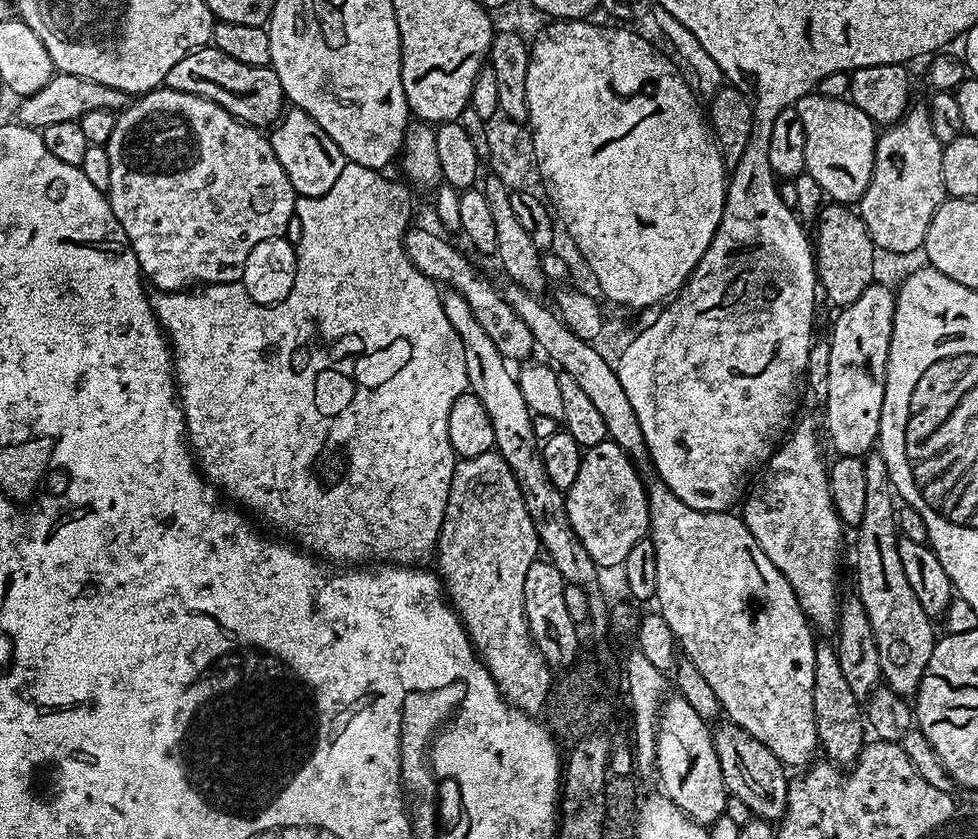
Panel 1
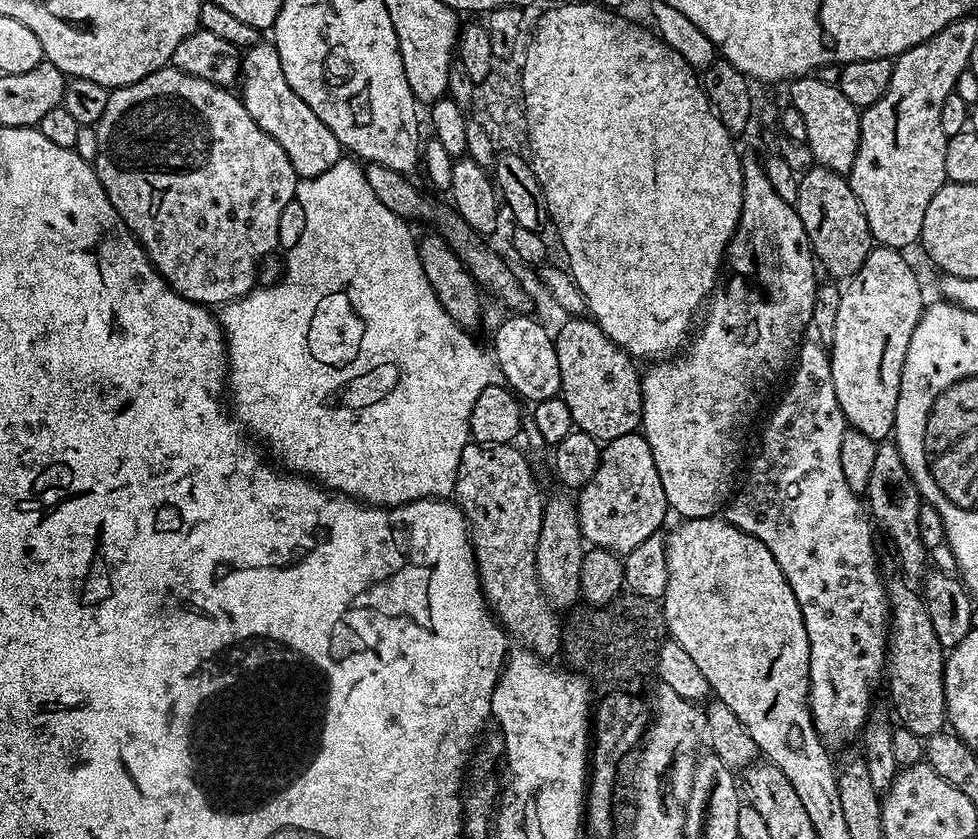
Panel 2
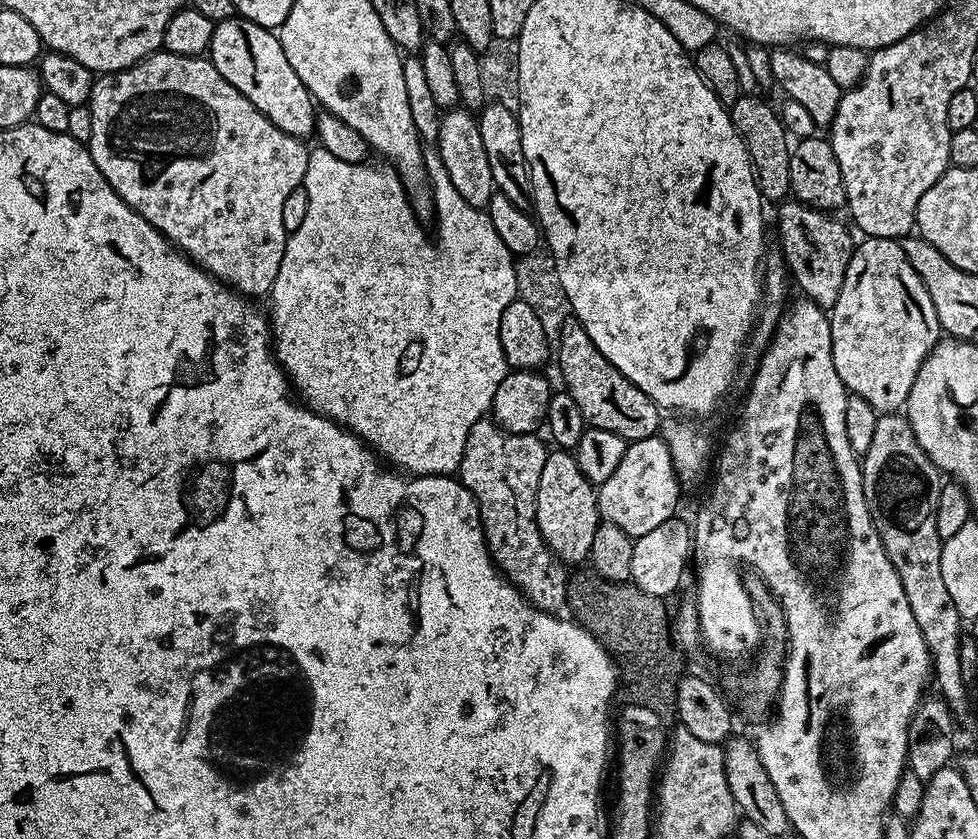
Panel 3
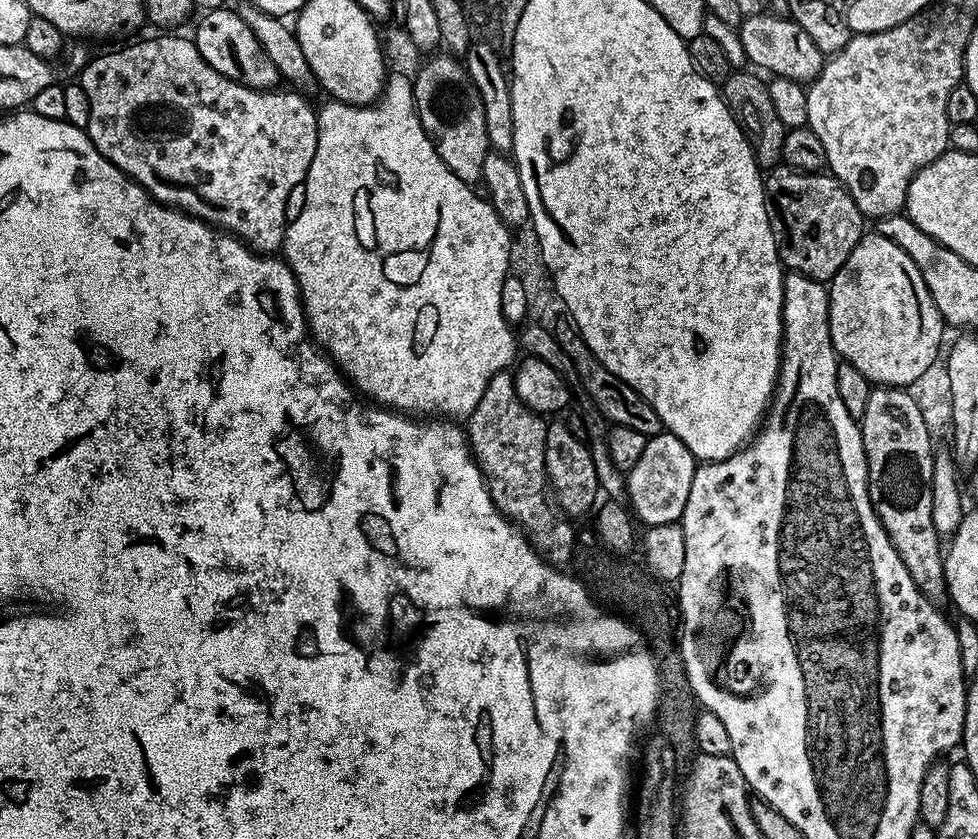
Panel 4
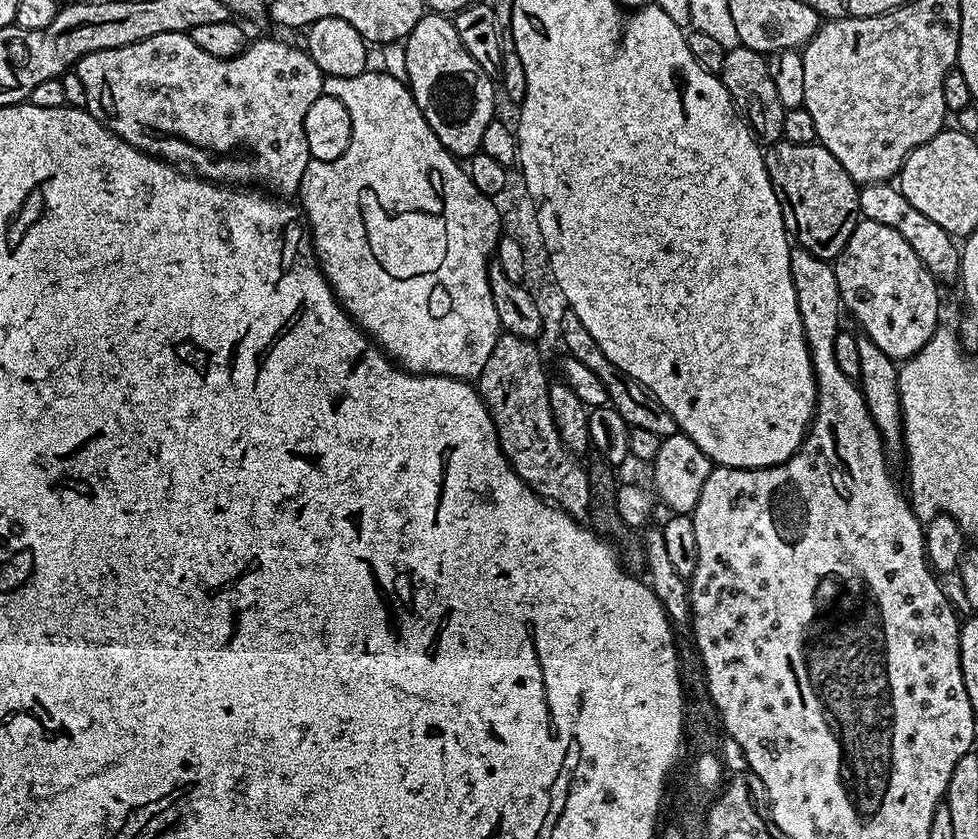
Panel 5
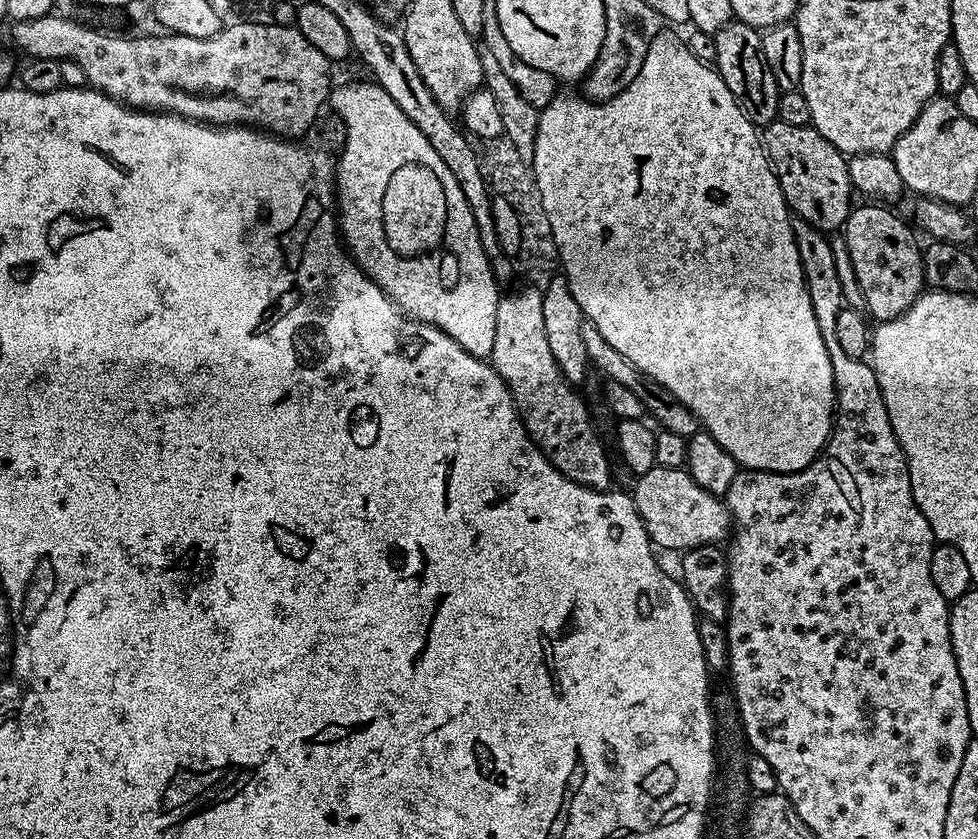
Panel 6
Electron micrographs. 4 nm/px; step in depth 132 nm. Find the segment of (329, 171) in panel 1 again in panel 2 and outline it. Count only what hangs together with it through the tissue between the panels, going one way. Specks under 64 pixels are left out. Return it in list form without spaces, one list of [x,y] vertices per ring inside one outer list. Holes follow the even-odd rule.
[[[275,43],[254,44],[243,53],[243,84],[242,99],[250,118],[254,118],[260,129],[270,134],[282,150],[286,150],[286,158],[290,158],[290,166],[294,166],[297,177],[317,176],[341,160],[342,149],[338,138],[334,138],[326,122],[322,122],[322,118],[318,118],[318,114],[314,114],[314,110],[310,110],[310,106],[306,106],[294,90],[290,90],[290,82],[286,82],[286,74],[282,74],[282,62]]]

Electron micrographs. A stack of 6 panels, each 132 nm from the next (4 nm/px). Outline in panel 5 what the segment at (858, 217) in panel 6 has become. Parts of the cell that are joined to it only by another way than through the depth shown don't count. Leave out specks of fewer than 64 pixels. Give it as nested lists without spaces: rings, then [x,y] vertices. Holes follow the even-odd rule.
[[[861,219],[854,234],[850,234],[850,242],[846,242],[843,252],[834,261],[840,298],[843,307],[860,323],[859,331],[882,350],[890,359],[903,362],[913,356],[936,333],[940,320],[940,292],[938,281],[930,275],[926,266],[914,254],[910,242],[898,234],[898,230],[890,230],[890,226],[882,226],[882,222]]]

